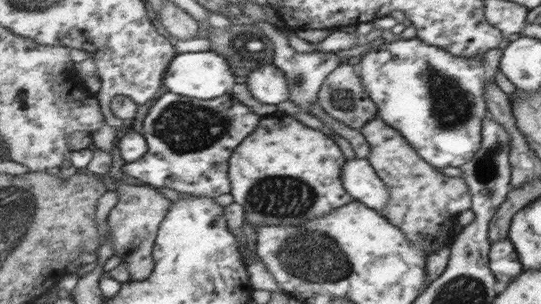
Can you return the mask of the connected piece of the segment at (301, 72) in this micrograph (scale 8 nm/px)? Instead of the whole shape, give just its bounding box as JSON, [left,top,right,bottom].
[274,32,342,112]

